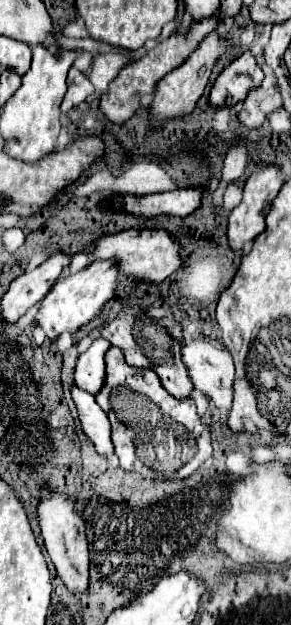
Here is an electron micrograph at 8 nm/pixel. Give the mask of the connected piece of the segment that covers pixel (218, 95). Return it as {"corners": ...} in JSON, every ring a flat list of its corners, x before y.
{"corners":[[251,53,241,55,233,63,229,63,221,75,217,77,211,95,209,105,219,107,235,107,237,103,245,101,247,93,255,87,259,87,263,81,263,71,257,65,255,57]]}

